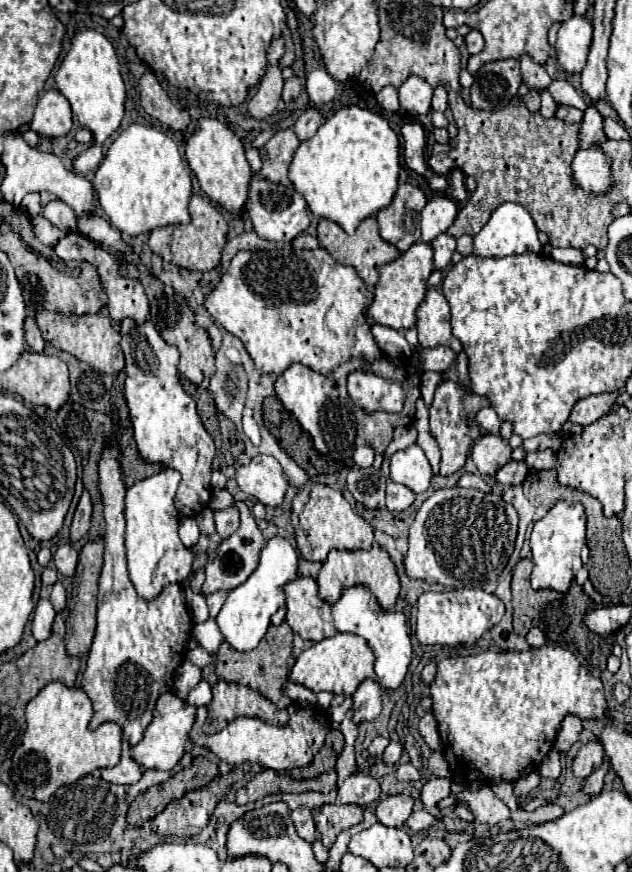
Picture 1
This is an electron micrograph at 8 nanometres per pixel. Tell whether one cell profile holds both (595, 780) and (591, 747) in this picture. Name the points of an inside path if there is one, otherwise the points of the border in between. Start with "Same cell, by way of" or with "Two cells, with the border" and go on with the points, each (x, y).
Two cells, with the border (583, 782), (594, 770), (597, 770), (602, 765), (605, 755)

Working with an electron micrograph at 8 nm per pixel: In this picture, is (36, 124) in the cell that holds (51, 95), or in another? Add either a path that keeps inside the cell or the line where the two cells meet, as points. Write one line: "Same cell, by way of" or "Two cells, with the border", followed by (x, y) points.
Same cell, by way of (44, 109)

